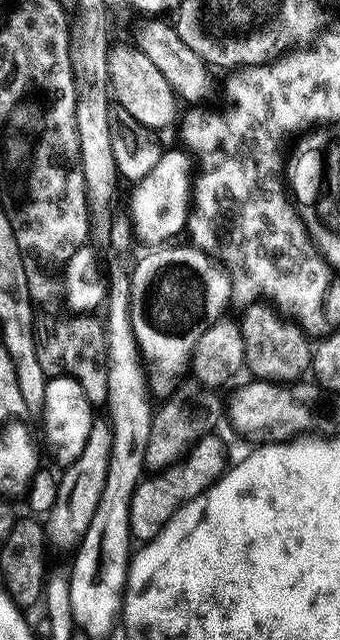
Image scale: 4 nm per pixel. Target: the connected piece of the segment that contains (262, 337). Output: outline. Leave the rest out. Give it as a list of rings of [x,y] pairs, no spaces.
[[[251,301],[244,307],[247,308],[243,311],[243,319],[238,320],[238,325],[244,337],[246,370],[251,370],[256,380],[284,385],[294,384],[296,382],[294,379],[301,378],[305,373],[308,374],[313,347],[307,332],[295,319],[280,313],[267,301]]]

